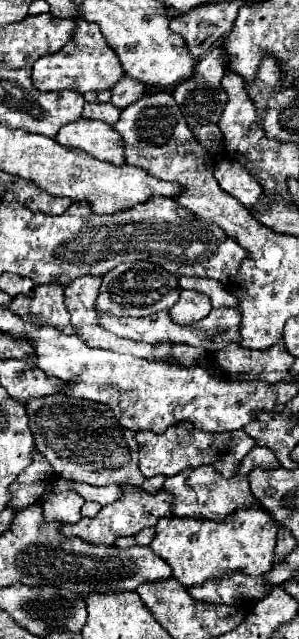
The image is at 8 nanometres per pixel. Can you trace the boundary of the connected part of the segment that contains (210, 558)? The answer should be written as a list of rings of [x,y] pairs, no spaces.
[[[258,505],[236,509],[222,521],[208,519],[162,519],[156,525],[156,537],[150,549],[172,567],[172,577],[184,587],[202,585],[210,579],[222,579],[232,573],[262,575],[272,569],[276,525],[268,511]]]

